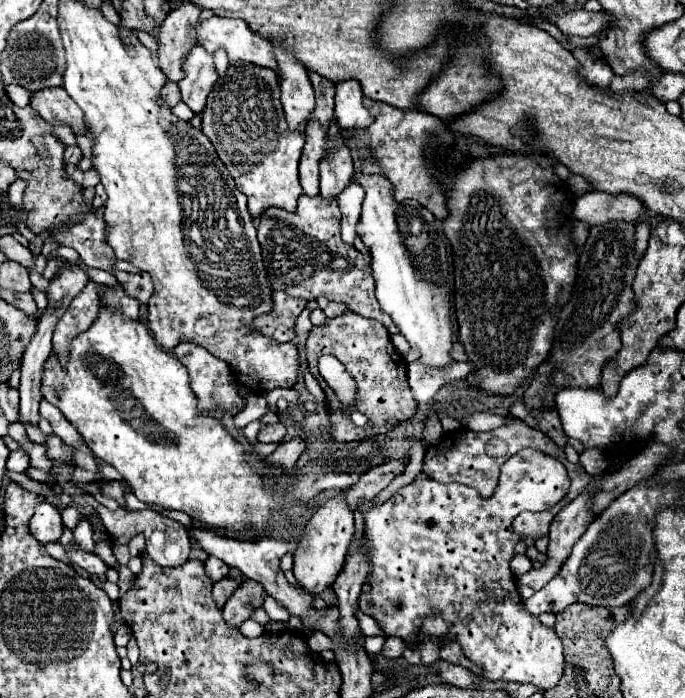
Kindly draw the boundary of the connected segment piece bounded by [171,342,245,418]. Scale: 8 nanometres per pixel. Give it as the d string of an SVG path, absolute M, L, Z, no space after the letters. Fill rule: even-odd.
M181 342L173 348L171 352L173 356L177 356L177 360L181 360L181 364L185 364L185 368L189 370L189 380L191 380L191 388L195 392L195 396L199 398L201 404L201 412L213 412L213 416L221 418L221 412L231 412L237 414L243 410L245 402L243 398L237 394L237 390L233 388L233 376L229 372L229 366L215 358L213 354L209 354L205 348L197 346L197 344L189 344L189 342Z

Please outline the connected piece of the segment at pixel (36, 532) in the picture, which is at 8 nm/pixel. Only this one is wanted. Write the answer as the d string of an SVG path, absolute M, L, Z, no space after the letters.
M47 502L37 504L29 520L29 530L31 530L31 536L35 536L35 540L39 540L41 544L57 542L63 532L61 512Z

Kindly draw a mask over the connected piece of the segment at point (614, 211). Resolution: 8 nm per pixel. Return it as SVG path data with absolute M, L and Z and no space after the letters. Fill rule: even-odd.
M597 190L579 196L573 206L573 216L591 226L607 224L609 220L637 220L643 212L645 206L633 196L609 196Z

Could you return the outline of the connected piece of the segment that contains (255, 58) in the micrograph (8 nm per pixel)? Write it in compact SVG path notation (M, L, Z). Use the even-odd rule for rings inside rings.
M213 16L209 20L199 20L195 26L195 38L211 54L221 46L227 50L231 62L253 62L277 72L269 40L253 32L241 18Z

